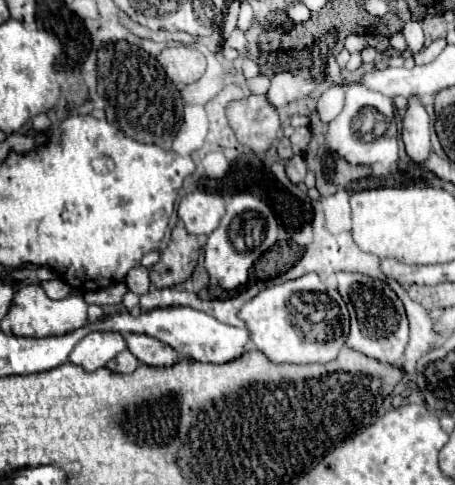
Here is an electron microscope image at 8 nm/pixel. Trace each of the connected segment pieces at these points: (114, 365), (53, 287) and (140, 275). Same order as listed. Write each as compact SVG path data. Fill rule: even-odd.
M124 349L108 363L108 369L112 369L114 373L132 373L138 365L140 361L128 349Z
M62 279L44 281L44 283L40 283L40 285L44 287L44 291L46 291L46 295L48 295L50 299L66 299L66 297L70 295L70 285L68 285L66 281L62 281Z
M134 267L128 271L126 279L124 279L126 287L136 293L136 295L144 295L150 289L150 279L148 279L148 269L146 267Z

